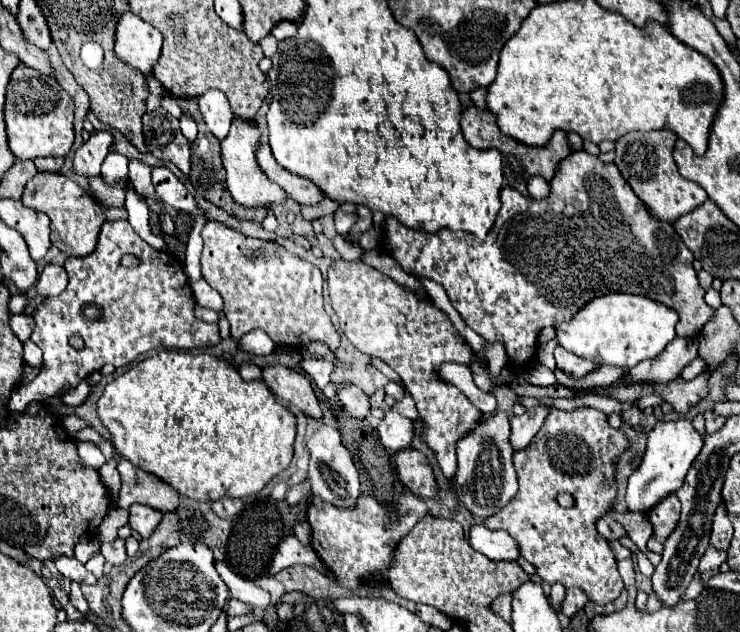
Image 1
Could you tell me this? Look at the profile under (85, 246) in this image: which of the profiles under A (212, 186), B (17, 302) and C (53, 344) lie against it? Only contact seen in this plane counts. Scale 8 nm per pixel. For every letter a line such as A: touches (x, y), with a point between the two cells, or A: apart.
A: apart
B: apart
C: touches (94, 246)

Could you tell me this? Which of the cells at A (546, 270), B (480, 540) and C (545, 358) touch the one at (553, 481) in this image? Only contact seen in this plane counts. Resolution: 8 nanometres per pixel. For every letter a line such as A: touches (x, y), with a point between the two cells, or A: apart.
A: apart
B: touches (507, 532)
C: apart

